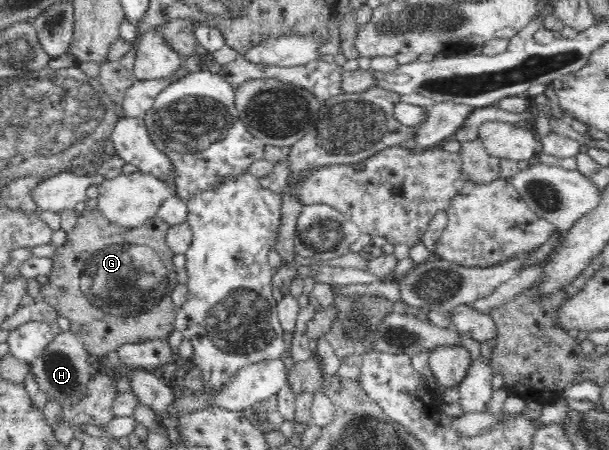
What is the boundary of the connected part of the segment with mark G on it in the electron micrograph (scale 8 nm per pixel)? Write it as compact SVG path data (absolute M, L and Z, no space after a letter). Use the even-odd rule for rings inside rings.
M90 208L82 214L78 213L77 218L74 229L67 234L66 242L51 258L52 274L48 282L41 285L42 299L70 321L71 331L79 336L90 354L116 354L118 347L150 339L166 341L175 332L176 307L171 293L178 284L174 254L166 246L166 233L170 227L155 216L140 227L122 229L106 219L98 209Z

